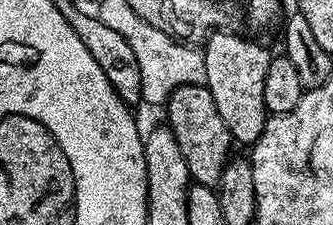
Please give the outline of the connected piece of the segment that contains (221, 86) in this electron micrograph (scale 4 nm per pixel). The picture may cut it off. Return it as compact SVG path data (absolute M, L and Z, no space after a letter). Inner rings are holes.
M214 32L204 41L203 51L207 78L205 87L211 90L215 106L219 106L219 115L227 122L227 130L238 145L251 146L265 129L267 113L263 102L263 78L271 59L263 45L256 39L246 38L236 32Z

